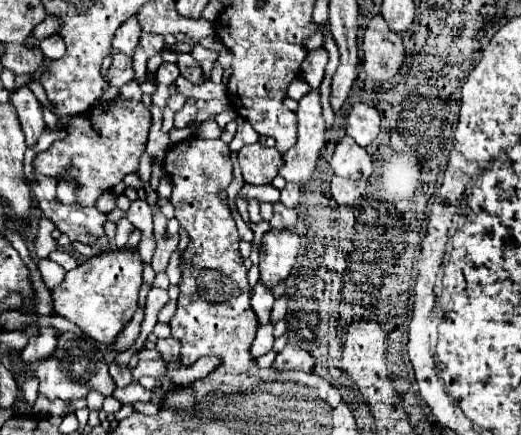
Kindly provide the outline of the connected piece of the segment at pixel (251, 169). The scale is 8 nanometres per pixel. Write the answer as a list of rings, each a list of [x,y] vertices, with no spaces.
[[[256,142],[238,150],[238,162],[248,184],[270,184],[282,166],[282,154]]]

